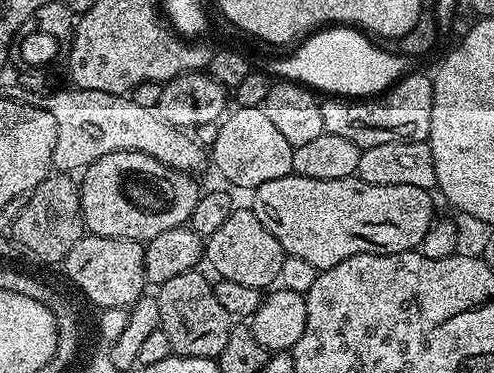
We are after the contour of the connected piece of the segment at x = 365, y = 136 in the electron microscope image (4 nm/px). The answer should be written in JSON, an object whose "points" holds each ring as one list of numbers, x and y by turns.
{"points":[[405,73,399,82,375,95,359,100,328,96,320,103,326,134,343,136,361,148,391,142,427,142,430,132,430,108,434,108,432,78,424,74]]}

